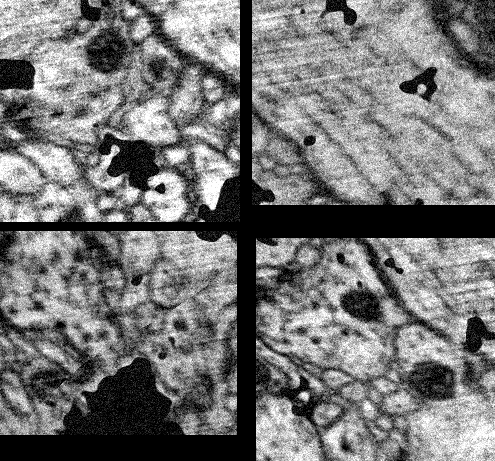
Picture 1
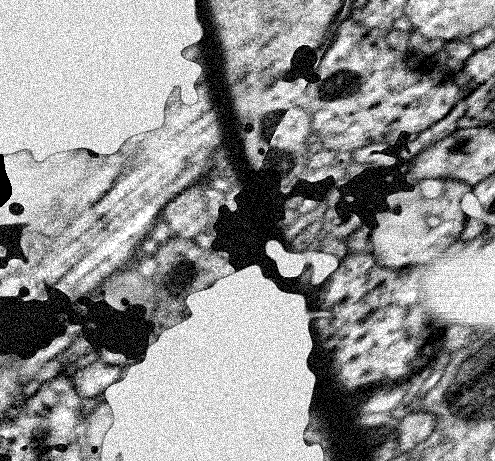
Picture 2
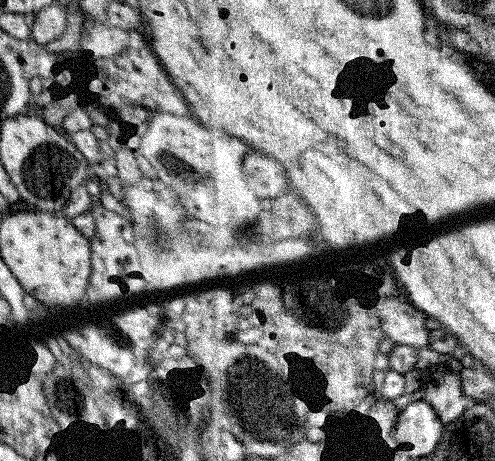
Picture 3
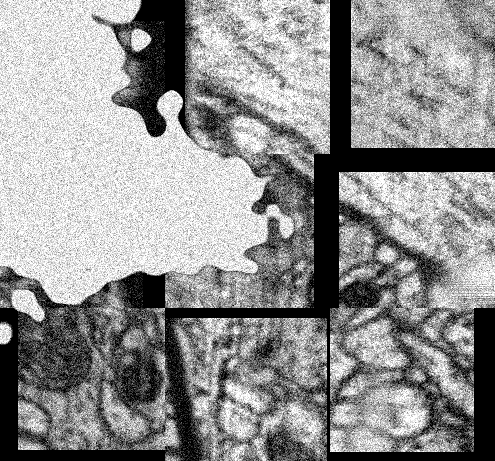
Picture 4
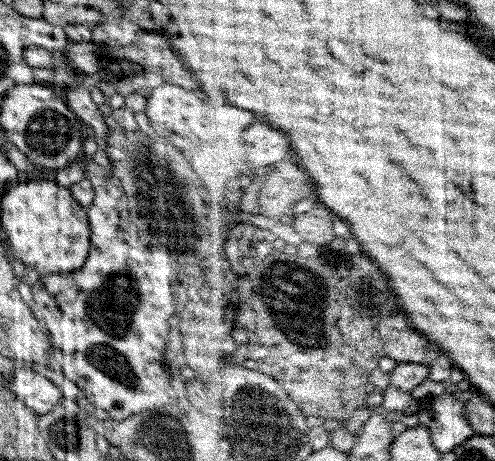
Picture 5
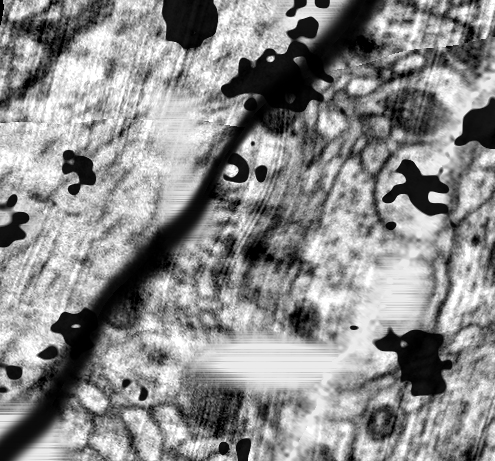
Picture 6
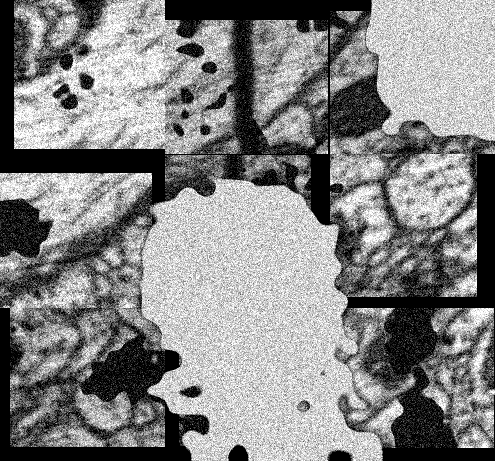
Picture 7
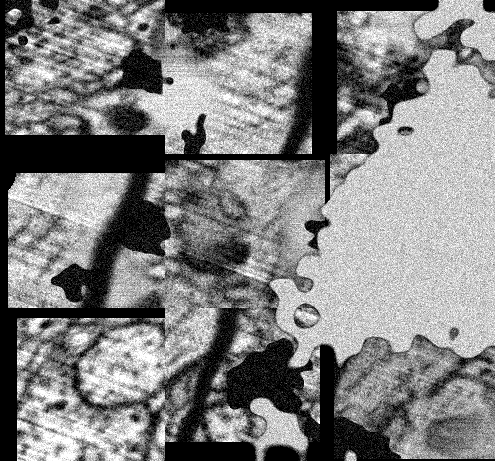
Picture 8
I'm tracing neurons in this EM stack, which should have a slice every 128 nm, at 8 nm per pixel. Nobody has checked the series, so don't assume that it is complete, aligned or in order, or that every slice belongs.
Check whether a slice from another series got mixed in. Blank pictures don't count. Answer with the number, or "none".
none

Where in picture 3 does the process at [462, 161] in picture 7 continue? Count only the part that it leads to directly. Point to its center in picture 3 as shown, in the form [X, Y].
[51, 259]

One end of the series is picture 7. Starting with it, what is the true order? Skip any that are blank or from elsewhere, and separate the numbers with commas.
7, 4, 1, 2, 8, 6, 3, 5

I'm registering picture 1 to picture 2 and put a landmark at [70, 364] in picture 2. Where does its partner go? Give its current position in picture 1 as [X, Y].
[204, 139]

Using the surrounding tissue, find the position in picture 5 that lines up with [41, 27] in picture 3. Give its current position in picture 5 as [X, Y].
[46, 11]

